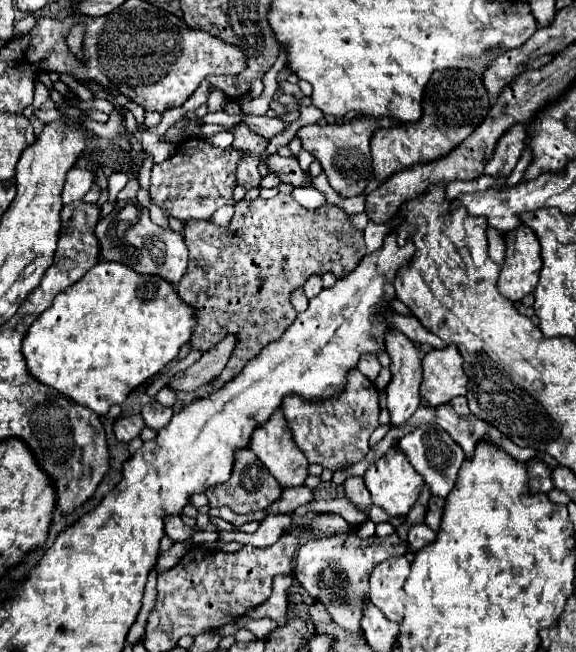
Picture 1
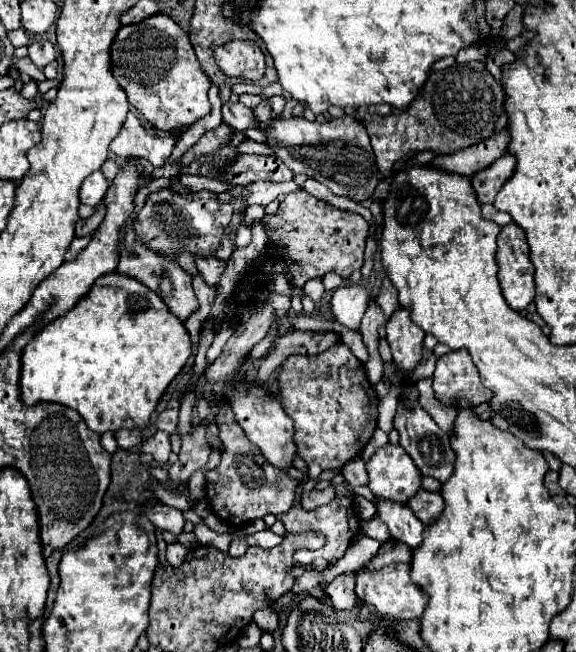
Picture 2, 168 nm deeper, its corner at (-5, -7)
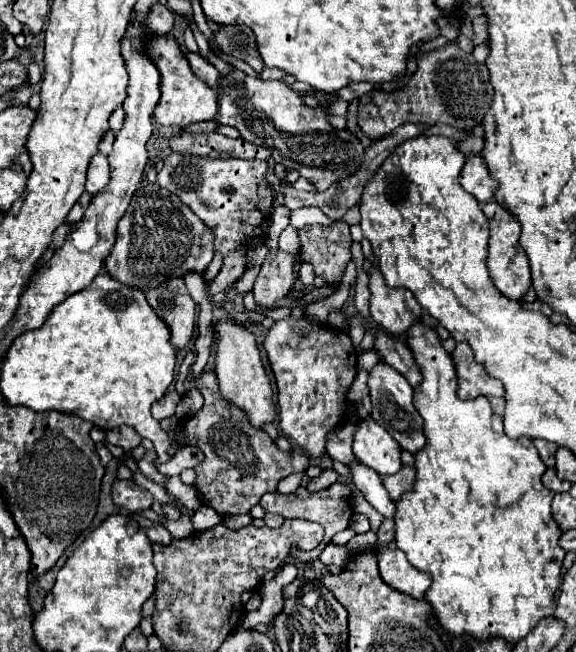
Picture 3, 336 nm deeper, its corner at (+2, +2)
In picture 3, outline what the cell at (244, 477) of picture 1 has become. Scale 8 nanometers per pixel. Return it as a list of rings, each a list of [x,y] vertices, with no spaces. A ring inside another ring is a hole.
[[[207,370],[199,376],[197,388],[205,398],[203,408],[185,420],[183,434],[189,446],[201,448],[205,460],[195,468],[195,488],[199,490],[203,504],[211,504],[221,516],[247,514],[261,496],[273,492],[279,480],[295,472],[305,472],[311,464],[311,458],[301,448],[283,452],[277,444],[259,428],[249,424],[249,418],[241,408],[221,400],[217,388],[217,376],[213,370]]]

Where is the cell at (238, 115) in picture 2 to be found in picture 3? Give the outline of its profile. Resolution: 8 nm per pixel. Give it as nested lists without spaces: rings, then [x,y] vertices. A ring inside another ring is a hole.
[[[185,52],[185,58],[189,60],[191,70],[193,70],[201,80],[205,80],[205,82],[217,92],[217,80],[219,80],[217,68],[211,66],[205,58],[201,58],[199,54],[193,54],[193,52]]]

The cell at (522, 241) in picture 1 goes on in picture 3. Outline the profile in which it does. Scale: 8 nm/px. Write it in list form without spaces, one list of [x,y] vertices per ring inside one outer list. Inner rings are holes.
[[[487,202],[483,206],[483,212],[489,220],[489,258],[487,258],[487,266],[489,266],[489,274],[495,282],[495,286],[511,300],[523,300],[523,296],[527,294],[527,290],[531,288],[531,270],[529,270],[529,260],[525,256],[525,250],[519,244],[519,234],[521,234],[521,224],[517,222],[517,218],[513,214],[509,214],[503,206],[499,206],[497,202]]]

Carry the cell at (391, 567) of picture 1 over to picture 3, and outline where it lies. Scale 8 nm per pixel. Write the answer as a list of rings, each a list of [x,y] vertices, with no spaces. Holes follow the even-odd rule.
[[[379,548],[379,572],[385,584],[413,598],[423,598],[431,584],[427,572],[413,568],[401,550]]]

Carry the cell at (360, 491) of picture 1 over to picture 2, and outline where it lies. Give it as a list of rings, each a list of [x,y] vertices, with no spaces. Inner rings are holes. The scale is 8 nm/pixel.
[[[360,457],[352,459],[350,463],[346,463],[346,465],[344,465],[344,469],[342,469],[342,475],[346,477],[346,481],[348,481],[348,485],[350,485],[350,487],[368,485],[366,467],[364,467],[364,463],[362,463],[362,459],[360,459]]]

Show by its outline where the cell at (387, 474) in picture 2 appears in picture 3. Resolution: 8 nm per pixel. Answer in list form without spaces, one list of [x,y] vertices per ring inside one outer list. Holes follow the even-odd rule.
[[[373,418],[361,420],[353,434],[353,454],[377,474],[395,474],[401,470],[401,448]]]

